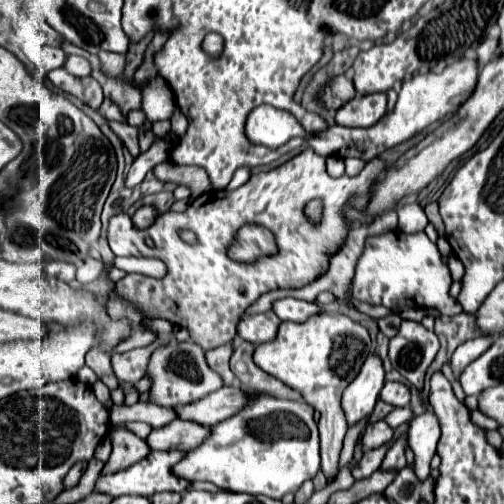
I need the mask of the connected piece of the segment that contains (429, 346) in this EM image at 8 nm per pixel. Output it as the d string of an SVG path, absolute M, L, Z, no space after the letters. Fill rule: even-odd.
M402 320L402 326L394 338L390 338L390 362L392 366L418 390L424 386L424 376L438 352L440 344L432 330L426 330L420 322Z

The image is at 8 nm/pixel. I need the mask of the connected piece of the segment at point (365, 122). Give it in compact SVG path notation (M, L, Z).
M386 94L356 96L338 110L336 122L340 126L368 128L374 126L384 114L386 114Z

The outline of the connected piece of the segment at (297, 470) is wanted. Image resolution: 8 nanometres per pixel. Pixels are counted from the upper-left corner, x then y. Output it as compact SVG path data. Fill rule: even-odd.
M258 396L252 406L216 424L212 436L174 466L174 474L192 482L208 480L232 492L264 494L280 500L284 494L296 492L306 480L312 480L320 470L318 436L314 408L304 400Z

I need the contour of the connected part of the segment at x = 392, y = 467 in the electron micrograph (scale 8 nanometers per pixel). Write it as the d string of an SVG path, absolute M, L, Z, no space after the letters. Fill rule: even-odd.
M402 436L398 442L394 442L394 446L386 452L380 472L398 472L404 466L408 466L406 456L404 456L404 446L406 446L406 436Z

